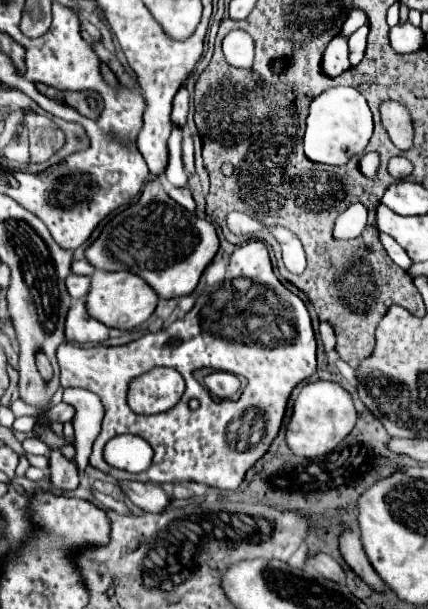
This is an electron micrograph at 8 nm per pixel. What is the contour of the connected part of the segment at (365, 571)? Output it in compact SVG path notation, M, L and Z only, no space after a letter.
M344 529L344 531L342 531L340 551L342 551L342 555L344 555L344 561L346 561L368 585L372 585L376 591L384 591L384 589L386 589L384 581L378 577L378 573L376 573L374 567L370 565L366 553L364 553L360 535L358 535L356 531L352 531L352 529Z

